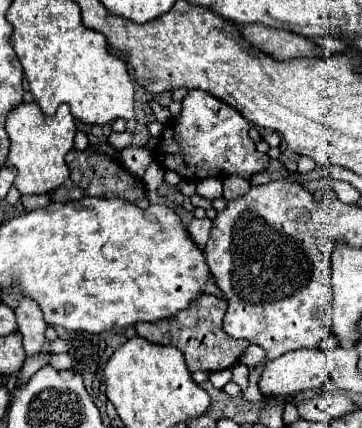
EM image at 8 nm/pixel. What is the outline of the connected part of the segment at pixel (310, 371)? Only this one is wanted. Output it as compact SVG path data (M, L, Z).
M308 349L308 351L294 351L294 353L284 353L270 363L264 365L262 377L258 381L258 389L264 397L284 397L284 395L296 395L308 389L318 389L326 379L330 379L334 371L334 361L330 359L328 353L320 349Z

